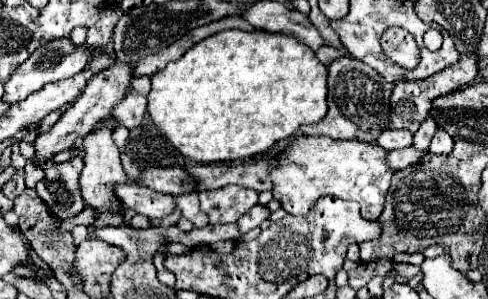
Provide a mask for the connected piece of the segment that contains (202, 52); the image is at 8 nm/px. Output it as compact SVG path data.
M222 30L210 38L204 38L200 44L190 48L180 60L166 64L160 72L156 72L152 78L152 90L148 94L148 116L152 124L160 130L160 134L184 156L198 164L212 164L212 162L232 162L238 158L250 158L254 154L262 154L270 150L278 140L284 140L292 136L300 124L314 124L320 122L326 116L326 66L314 56L310 48L304 48L300 40L294 40L286 34L262 34L262 32L244 32L244 30Z

